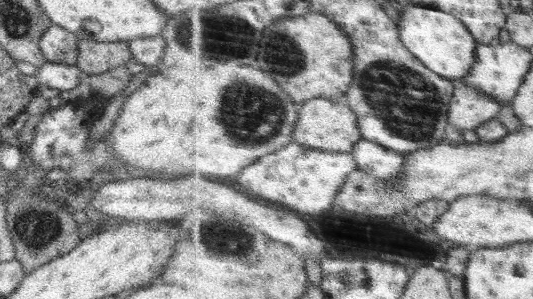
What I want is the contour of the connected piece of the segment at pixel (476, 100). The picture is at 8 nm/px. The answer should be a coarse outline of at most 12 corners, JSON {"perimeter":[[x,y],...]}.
{"perimeter":[[453,83],[449,121],[476,130],[508,105],[477,88]]}

